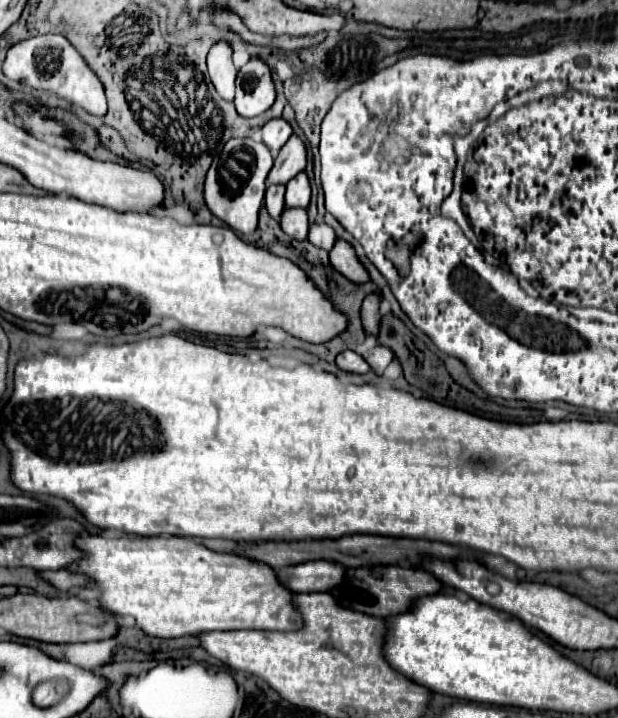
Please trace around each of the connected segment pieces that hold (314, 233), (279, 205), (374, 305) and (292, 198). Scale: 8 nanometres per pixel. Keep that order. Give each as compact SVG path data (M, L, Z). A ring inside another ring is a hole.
M320 223L320 225L312 225L310 227L310 233L308 233L308 241L318 247L318 249L324 249L324 251L330 251L336 243L336 235L334 235L334 229L326 223Z
M270 185L266 189L266 209L272 219L280 219L284 211L284 187L282 185Z
M370 295L370 297L366 297L366 301L362 303L362 325L364 325L366 333L368 333L368 335L374 335L374 337L376 337L378 325L380 325L378 307L380 307L380 297L378 297L378 295Z
M302 171L286 183L286 209L294 209L294 207L306 209L308 203L310 203L310 183L306 173Z

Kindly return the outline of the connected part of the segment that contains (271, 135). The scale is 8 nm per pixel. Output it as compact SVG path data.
M284 119L268 121L268 123L262 127L262 141L264 141L264 145L270 149L272 157L278 155L280 147L288 141L290 135L292 135L292 127L290 127Z

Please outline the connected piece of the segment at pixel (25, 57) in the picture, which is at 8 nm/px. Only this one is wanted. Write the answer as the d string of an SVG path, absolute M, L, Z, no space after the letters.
M48 33L48 35L38 35L12 45L2 65L2 73L8 79L18 79L22 85L28 85L32 89L56 93L60 99L72 105L78 105L90 115L96 115L96 117L106 115L106 97L104 97L102 83L98 81L98 77L92 73L92 69L86 65L86 61L80 57L80 53L70 45L70 41L64 35Z

